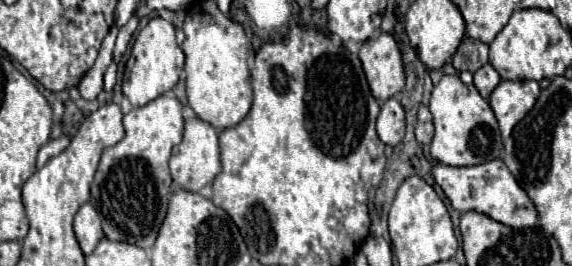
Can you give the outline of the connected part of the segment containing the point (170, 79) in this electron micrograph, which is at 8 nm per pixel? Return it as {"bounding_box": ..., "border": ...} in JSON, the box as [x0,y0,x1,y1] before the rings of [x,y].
{"bounding_box":[122,17,185,107],"border":[[[153,17],[139,31],[135,45],[131,48],[130,59],[132,59],[132,66],[129,72],[124,72],[122,93],[131,101],[133,107],[147,105],[155,97],[171,91],[180,80],[180,73],[185,61],[185,55],[177,43],[177,37],[175,37],[173,23],[169,23],[161,17]]]}

